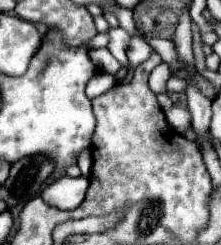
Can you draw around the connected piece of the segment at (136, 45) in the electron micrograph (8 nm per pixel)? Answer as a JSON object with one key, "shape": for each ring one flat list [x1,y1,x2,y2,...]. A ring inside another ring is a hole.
{"shape":[[132,39,132,41,130,41,130,47,128,47,128,51,126,51,128,60,131,63,130,69,128,69,126,77,121,82,117,82,115,86,130,82,134,67,138,67,138,63,142,63,144,59,148,59,148,55,150,55,152,51,154,51,154,49,152,49,146,41,142,41,142,39]]}

